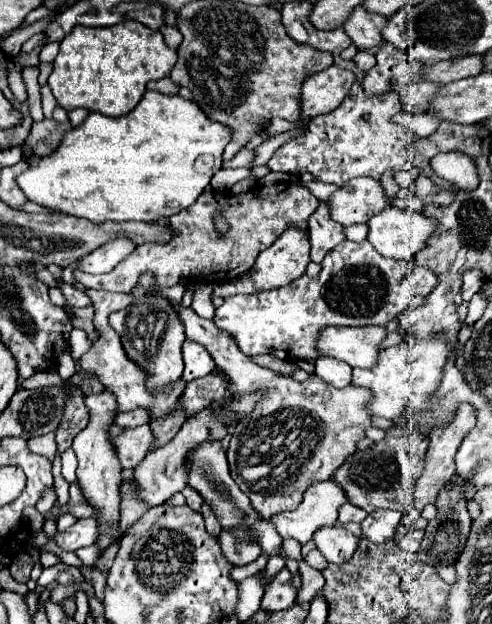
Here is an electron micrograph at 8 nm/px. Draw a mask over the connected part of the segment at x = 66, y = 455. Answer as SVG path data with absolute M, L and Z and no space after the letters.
M72 449L62 453L62 475L68 483L76 481L76 455Z

